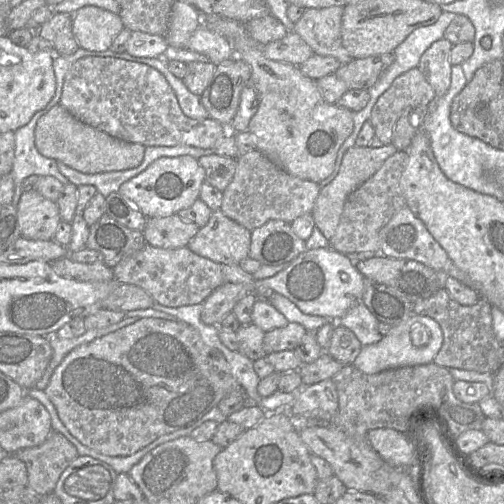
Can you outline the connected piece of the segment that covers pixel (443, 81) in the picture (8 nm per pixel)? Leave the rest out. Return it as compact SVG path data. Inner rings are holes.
M442 38L422 54L417 68L433 88L436 97L444 96L451 84L450 51L453 44Z

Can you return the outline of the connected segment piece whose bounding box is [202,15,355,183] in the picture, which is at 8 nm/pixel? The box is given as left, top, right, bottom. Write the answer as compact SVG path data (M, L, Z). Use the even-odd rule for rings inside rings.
M202 15L202 24L226 38L232 46L233 58L240 58L251 68L250 82L258 92L259 106L248 124L248 132L254 137L256 149L279 168L295 177L316 183L326 179L333 172L339 148L353 131L355 112L338 104L327 103L318 90L316 80L305 76L298 66L276 62L265 57L263 47L249 36L245 23L220 16Z

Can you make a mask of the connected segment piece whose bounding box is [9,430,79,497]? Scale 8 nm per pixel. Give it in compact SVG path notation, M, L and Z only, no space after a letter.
M53 430L41 445L9 454L14 454L25 463L28 473L27 487L40 497L54 491L61 474L79 456L74 445L61 433Z

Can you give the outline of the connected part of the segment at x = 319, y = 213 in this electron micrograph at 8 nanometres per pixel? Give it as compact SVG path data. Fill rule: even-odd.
M391 143L382 147L353 146L345 152L337 175L331 182L320 188L311 212L315 226L327 240L330 240L336 231L347 197L376 173L385 160L397 151Z

